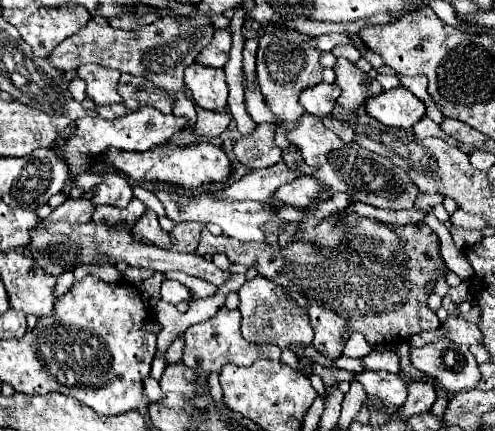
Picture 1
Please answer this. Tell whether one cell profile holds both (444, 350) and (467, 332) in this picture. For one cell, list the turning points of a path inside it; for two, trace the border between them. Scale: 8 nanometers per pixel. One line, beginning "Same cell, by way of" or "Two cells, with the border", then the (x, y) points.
Two cells, with the border (411, 347), (422, 347), (440, 341), (441, 339), (448, 339), (455, 343), (465, 344), (469, 347)

